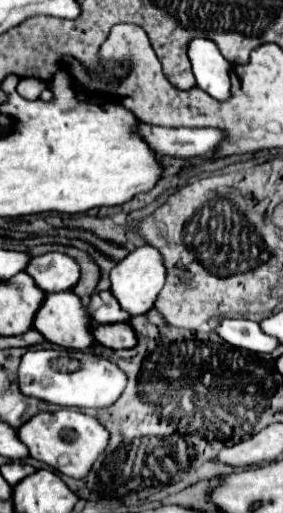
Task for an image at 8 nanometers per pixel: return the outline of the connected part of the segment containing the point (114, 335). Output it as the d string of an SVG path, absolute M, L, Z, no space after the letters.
M110 323L110 325L94 325L90 333L96 343L108 349L130 349L136 345L134 331L130 323Z

